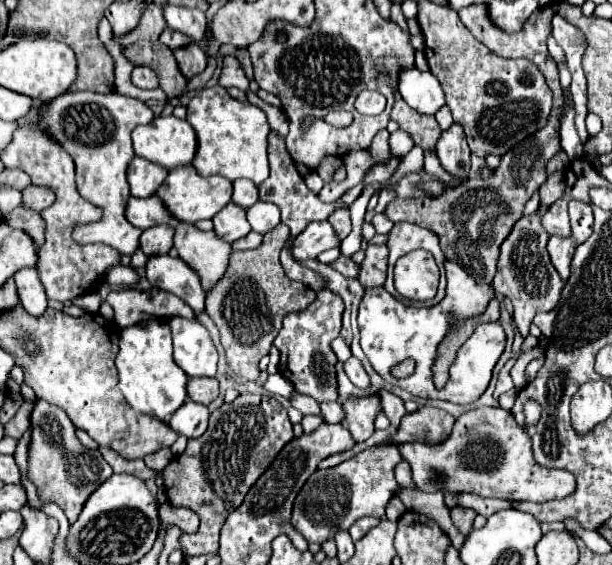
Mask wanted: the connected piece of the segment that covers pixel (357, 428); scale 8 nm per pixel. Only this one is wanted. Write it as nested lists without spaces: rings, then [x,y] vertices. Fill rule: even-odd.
[[[366,395],[366,397],[348,397],[342,403],[344,419],[340,421],[342,427],[346,427],[352,433],[352,439],[356,443],[366,441],[375,431],[374,421],[377,414],[382,411],[380,397],[378,395]]]

